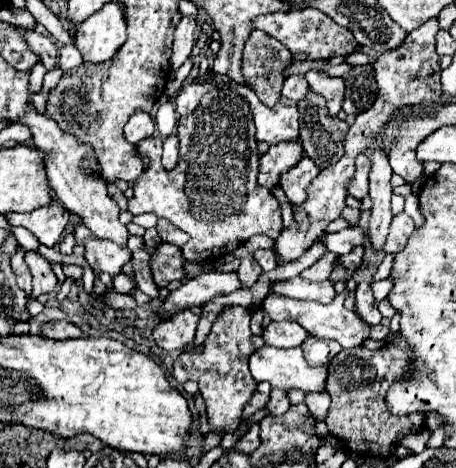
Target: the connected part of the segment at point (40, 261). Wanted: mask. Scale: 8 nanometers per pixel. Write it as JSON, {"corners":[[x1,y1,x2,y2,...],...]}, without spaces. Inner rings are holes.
{"corners":[[28,251,28,253,26,253,26,263,28,263,30,273,32,273,32,277,34,277,30,297,40,297,40,295,44,295,44,293,56,291,58,279,56,279,56,275,52,273,50,263,48,263,40,253]]}

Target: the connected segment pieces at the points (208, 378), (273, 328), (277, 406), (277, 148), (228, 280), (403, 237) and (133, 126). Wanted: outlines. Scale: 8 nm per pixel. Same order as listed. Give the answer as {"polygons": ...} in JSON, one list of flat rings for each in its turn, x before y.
{"polygons":[[[240,305,224,307,224,311,214,321,208,339,204,341,204,351,186,351,172,365,172,377,178,383,184,383,188,379,198,383,200,395,206,403,208,425,214,433,226,435,238,429,238,425,242,423,242,409,252,399,258,385,248,371,248,357,256,351,252,343,250,319,252,313]],[[270,323,268,327,264,327,264,341,266,345,272,345,272,347,300,347,308,337,310,333,306,329,302,329,300,325,296,323]],[[272,389,272,393,270,393,270,403,268,403,266,409,268,409,272,415,282,415,282,413,288,411,288,407,290,407,288,393,282,391,282,389]],[[300,139,294,141,282,141,272,145,262,157,260,157,260,173,258,183,266,189,274,189,278,185,278,179,282,173,292,169,304,155]],[[212,271,198,275,194,279,188,279,182,287,176,291,170,291,166,301,162,303,164,317,174,315,178,311,184,311,192,305,202,307,210,299,218,295,230,295,236,289,240,289,240,279,236,273,222,273,222,271]],[[400,213,398,217,394,217,394,219,392,219,392,225,390,225,388,241,386,241,386,245,384,245,384,251,386,251,386,253,392,253,392,255,400,253,400,251,406,247,408,237,412,235,414,229,416,229,416,227,414,227,414,221,412,221,410,215]],[[136,113,132,115,132,119,128,121,128,125,124,127,124,137,128,143,136,145,146,137,152,137,156,131,156,123,148,113]]]}

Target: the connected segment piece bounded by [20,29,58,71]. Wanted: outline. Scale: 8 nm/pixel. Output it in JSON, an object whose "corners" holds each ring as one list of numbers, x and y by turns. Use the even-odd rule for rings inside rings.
{"corners":[[20,29,28,41,28,45,42,57,42,65,46,67,46,71,52,71,56,67,56,57,58,57,58,47,52,43,50,37,44,37,36,31,26,31]]}

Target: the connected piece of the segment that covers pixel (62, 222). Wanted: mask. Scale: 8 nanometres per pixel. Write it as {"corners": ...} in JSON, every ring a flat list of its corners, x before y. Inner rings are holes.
{"corners":[[52,201,48,207,40,207,30,213,8,213,4,217,10,225,20,225,32,231,42,245,54,247,62,237,62,231,68,223,68,215,68,209,64,209,60,201]]}

